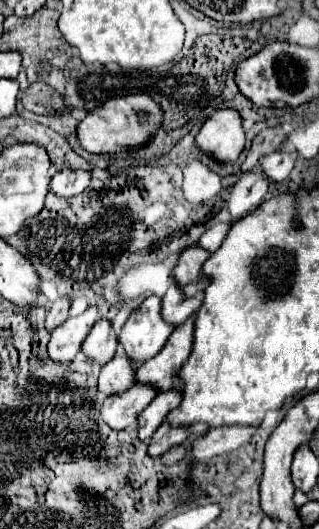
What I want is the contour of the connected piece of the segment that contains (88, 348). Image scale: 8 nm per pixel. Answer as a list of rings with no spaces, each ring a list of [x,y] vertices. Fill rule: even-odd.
[[[99,318],[89,336],[83,342],[83,352],[91,360],[99,360],[101,364],[109,362],[117,350],[117,332],[109,318]]]

